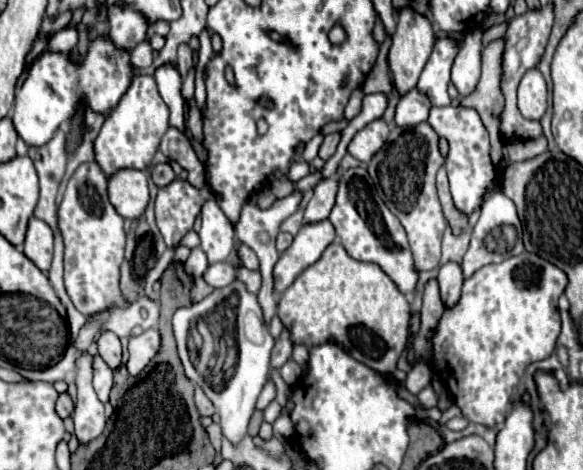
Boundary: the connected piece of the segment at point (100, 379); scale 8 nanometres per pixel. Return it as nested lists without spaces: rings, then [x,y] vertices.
[[[96,356],[96,362],[94,362],[94,390],[100,402],[108,402],[108,396],[112,390],[112,370],[106,366],[106,362],[100,356]]]

